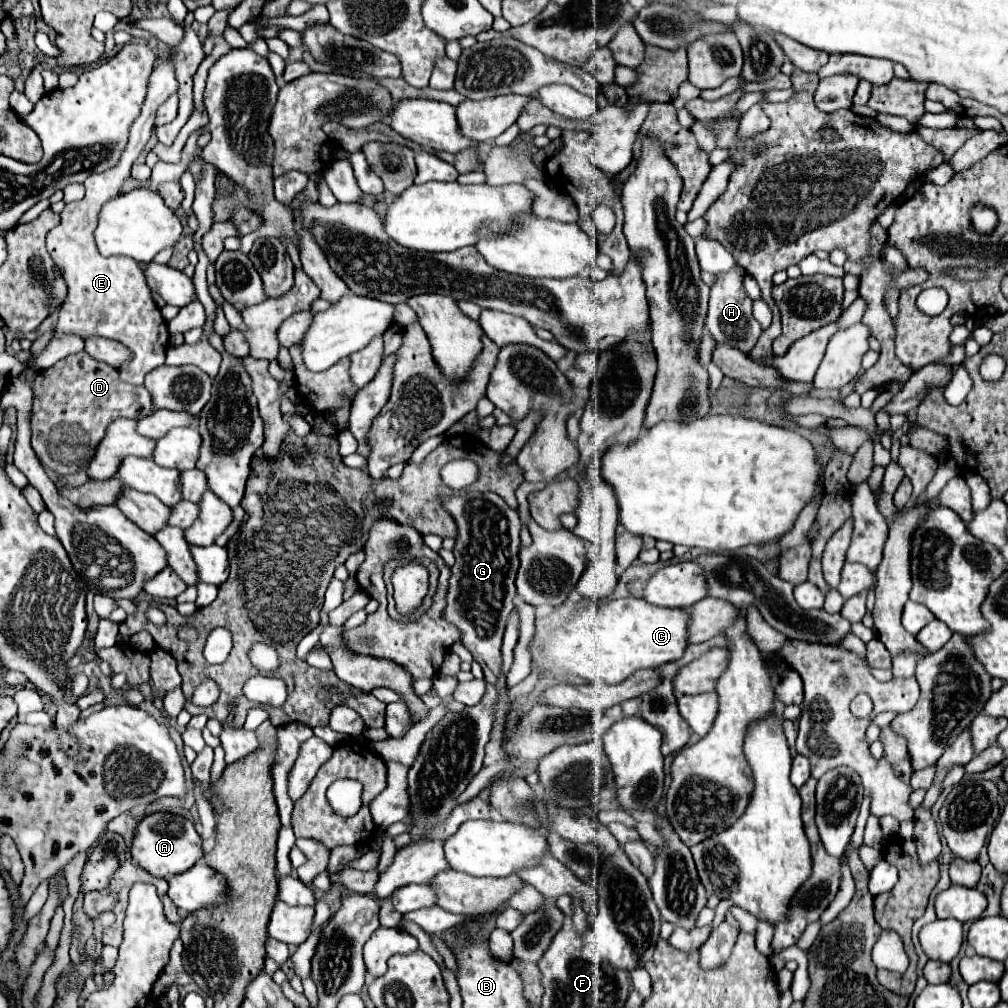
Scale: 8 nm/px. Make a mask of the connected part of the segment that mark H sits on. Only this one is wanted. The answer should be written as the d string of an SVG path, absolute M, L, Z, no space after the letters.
M734 264L728 272L716 274L716 280L710 284L710 306L708 306L708 316L706 316L706 330L714 336L718 344L728 344L740 350L742 354L748 354L758 342L762 334L762 326L752 316L752 300L748 298L742 284L744 276L746 276L746 270L738 264Z

